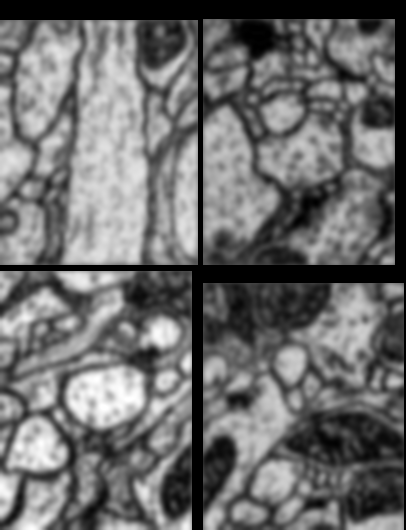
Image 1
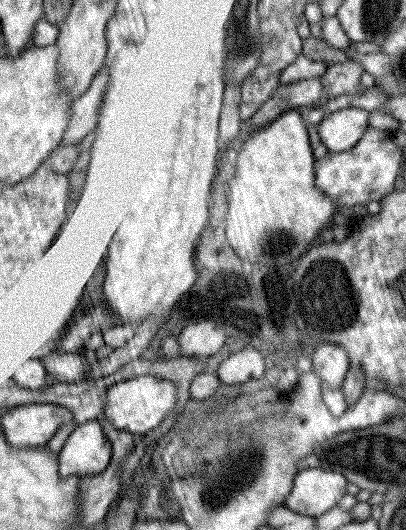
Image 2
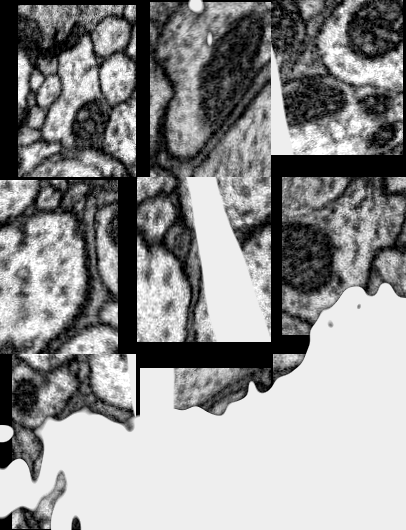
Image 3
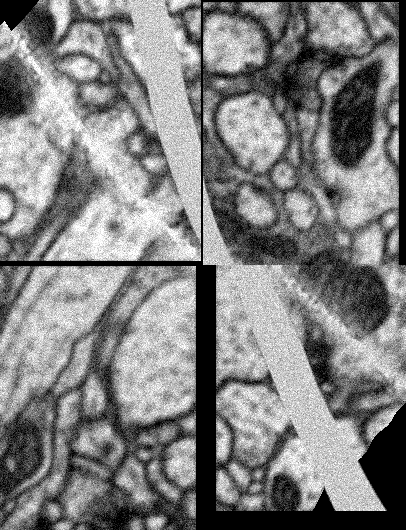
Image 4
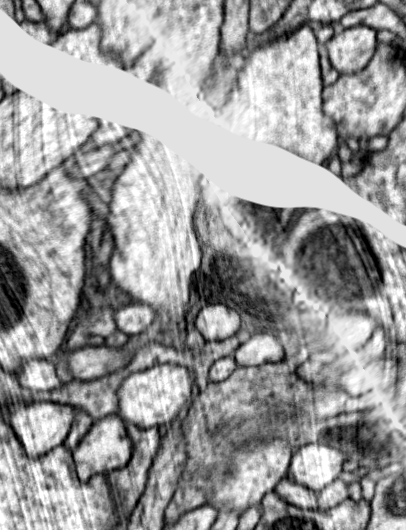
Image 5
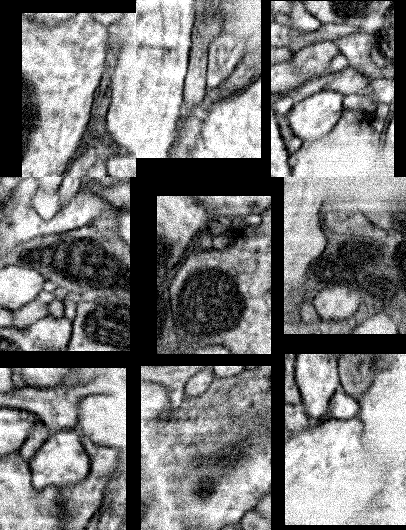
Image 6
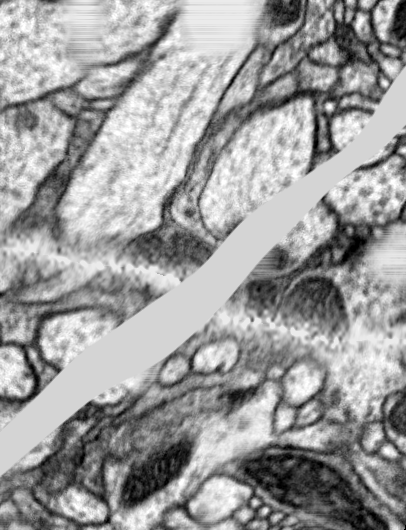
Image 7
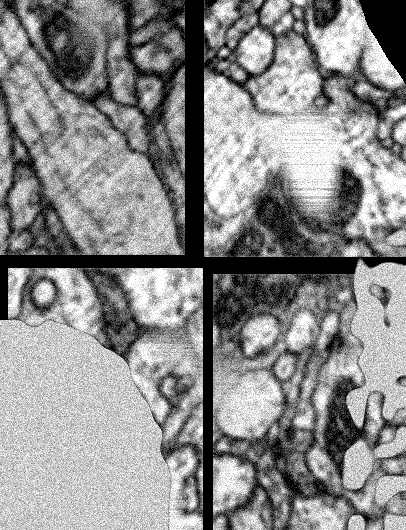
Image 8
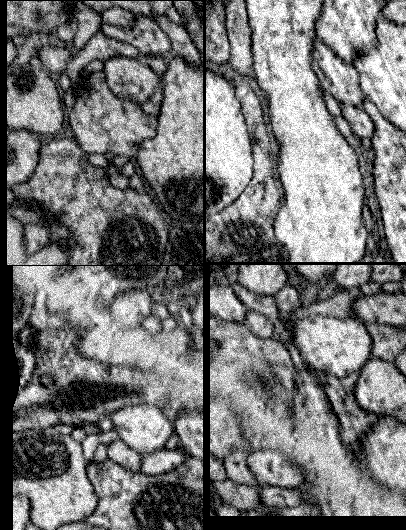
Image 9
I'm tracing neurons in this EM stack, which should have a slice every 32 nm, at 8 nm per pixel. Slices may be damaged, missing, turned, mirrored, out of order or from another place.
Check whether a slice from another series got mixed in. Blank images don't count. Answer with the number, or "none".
3

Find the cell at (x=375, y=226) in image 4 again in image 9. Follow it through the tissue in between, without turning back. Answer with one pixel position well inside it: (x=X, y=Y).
(x=130, y=307)

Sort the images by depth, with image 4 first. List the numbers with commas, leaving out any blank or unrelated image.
4, 8, 1, 7, 2, 6, 5, 9

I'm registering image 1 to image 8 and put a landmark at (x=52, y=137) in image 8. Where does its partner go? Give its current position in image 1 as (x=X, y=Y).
(x=101, y=108)

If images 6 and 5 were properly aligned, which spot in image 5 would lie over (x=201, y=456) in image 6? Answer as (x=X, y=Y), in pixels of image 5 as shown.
(x=225, y=442)

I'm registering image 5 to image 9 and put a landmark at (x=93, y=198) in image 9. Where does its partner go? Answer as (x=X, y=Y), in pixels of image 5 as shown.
(x=378, y=186)

